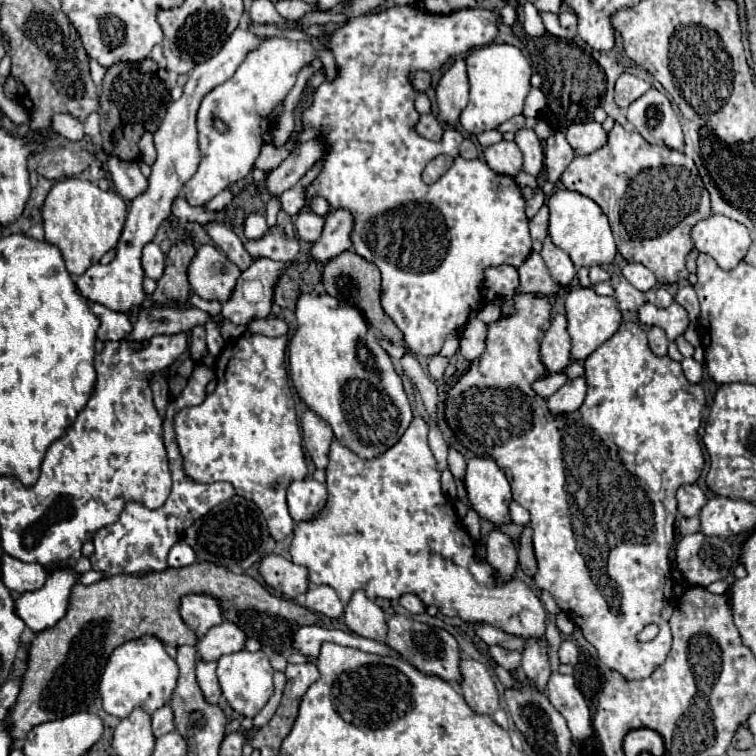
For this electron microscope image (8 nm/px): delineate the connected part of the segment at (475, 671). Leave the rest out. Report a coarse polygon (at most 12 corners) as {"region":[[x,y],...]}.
{"region":[[461,659],[461,693],[475,713],[493,715],[497,689],[487,667]]}

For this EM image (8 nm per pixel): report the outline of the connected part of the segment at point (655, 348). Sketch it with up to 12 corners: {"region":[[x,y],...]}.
{"region":[[663,329],[647,331],[651,351],[657,357],[667,355],[667,341]]}

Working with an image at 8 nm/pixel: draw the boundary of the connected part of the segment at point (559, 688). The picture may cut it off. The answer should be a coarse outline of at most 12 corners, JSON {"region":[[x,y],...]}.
{"region":[[551,673],[547,697],[573,741],[593,735],[589,707],[575,679]]}

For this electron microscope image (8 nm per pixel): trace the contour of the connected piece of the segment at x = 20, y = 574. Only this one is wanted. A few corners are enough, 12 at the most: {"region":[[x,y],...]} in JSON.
{"region":[[1,557],[1,581],[17,593],[41,589],[47,569]]}

